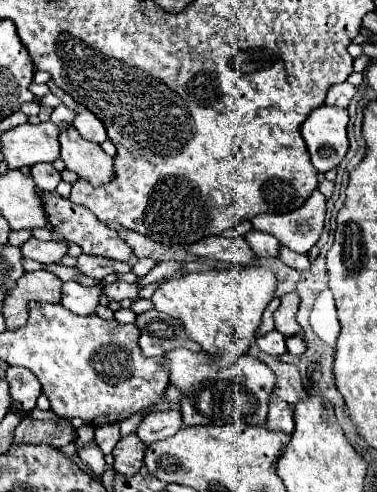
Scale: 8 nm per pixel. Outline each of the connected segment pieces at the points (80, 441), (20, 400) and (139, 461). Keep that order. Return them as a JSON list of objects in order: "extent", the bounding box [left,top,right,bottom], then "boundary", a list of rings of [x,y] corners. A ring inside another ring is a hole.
[{"extent":[73,425,95,449],"boundary":[[[83,425],[76,429],[75,439],[73,439],[75,447],[77,447],[77,449],[81,449],[82,447],[90,444],[93,439],[95,439],[94,430],[95,428],[90,425]]]},{"extent":[7,367,41,411],"boundary":[[[9,367],[7,381],[15,407],[21,411],[31,411],[35,407],[37,397],[41,395],[41,383],[37,381],[37,377],[25,367]]]},{"extent":[113,435,145,475],"boundary":[[[127,435],[119,439],[119,443],[113,449],[115,455],[115,471],[121,475],[135,475],[143,465],[143,453],[145,447],[137,439],[137,435]]]}]

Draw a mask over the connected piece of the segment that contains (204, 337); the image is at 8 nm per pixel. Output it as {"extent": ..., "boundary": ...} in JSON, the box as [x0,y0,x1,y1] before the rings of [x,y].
{"extent":[151,267,277,365],"boundary":[[[233,267],[223,271],[201,271],[161,281],[151,301],[155,309],[179,319],[191,341],[199,343],[203,351],[219,355],[219,365],[231,365],[241,357],[255,331],[261,325],[263,311],[275,297],[277,281],[269,267]]]}

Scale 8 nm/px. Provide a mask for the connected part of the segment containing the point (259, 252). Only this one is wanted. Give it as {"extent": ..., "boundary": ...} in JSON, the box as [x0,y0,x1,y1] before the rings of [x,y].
{"extent":[243,229,279,257],"boundary":[[[251,229],[251,231],[245,233],[243,237],[245,237],[245,241],[249,243],[249,247],[251,247],[251,251],[255,253],[255,257],[275,257],[275,255],[277,255],[279,241],[277,241],[273,235]]]}

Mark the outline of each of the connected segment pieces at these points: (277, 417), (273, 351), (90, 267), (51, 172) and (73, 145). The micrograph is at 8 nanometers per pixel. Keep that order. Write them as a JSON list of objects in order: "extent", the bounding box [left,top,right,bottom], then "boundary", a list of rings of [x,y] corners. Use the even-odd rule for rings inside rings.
[{"extent":[267,395,293,433],"boundary":[[[271,395],[269,399],[267,427],[283,433],[293,433],[293,407],[277,395]]]},{"extent":[257,331,287,357],"boundary":[[[271,331],[271,333],[267,333],[265,337],[259,337],[259,339],[257,339],[257,345],[259,345],[259,349],[261,349],[263,353],[269,353],[269,355],[273,355],[273,357],[281,357],[281,355],[287,351],[287,347],[285,347],[285,337],[283,337],[279,331]]]},{"extent":[75,255,131,279],"boundary":[[[79,255],[75,261],[75,267],[93,279],[103,279],[109,273],[131,271],[131,267],[123,261],[113,261],[113,259],[105,259],[105,257],[93,257],[93,255]]]},{"extent":[31,163,61,191],"boundary":[[[37,163],[31,167],[31,177],[39,191],[55,191],[55,187],[61,181],[59,171],[53,169],[51,163]]]},{"extent":[59,127,113,187],"boundary":[[[69,127],[59,133],[61,159],[69,171],[75,171],[79,179],[93,187],[103,187],[113,181],[113,157],[109,157],[99,145],[85,141]]]}]

